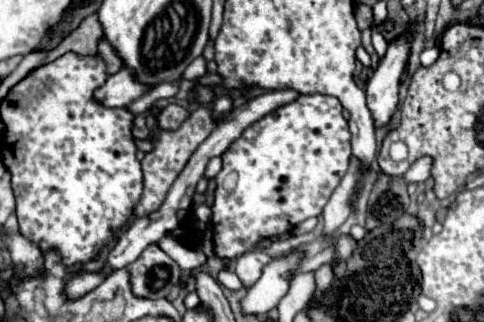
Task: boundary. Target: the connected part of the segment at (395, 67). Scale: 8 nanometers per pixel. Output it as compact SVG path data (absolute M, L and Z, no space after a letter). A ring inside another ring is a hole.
M417 23L405 27L401 35L387 43L387 51L379 57L373 77L367 83L367 105L373 113L375 125L381 127L389 123L391 115L399 103L399 83L405 71L405 65L411 55L411 43L417 35Z

